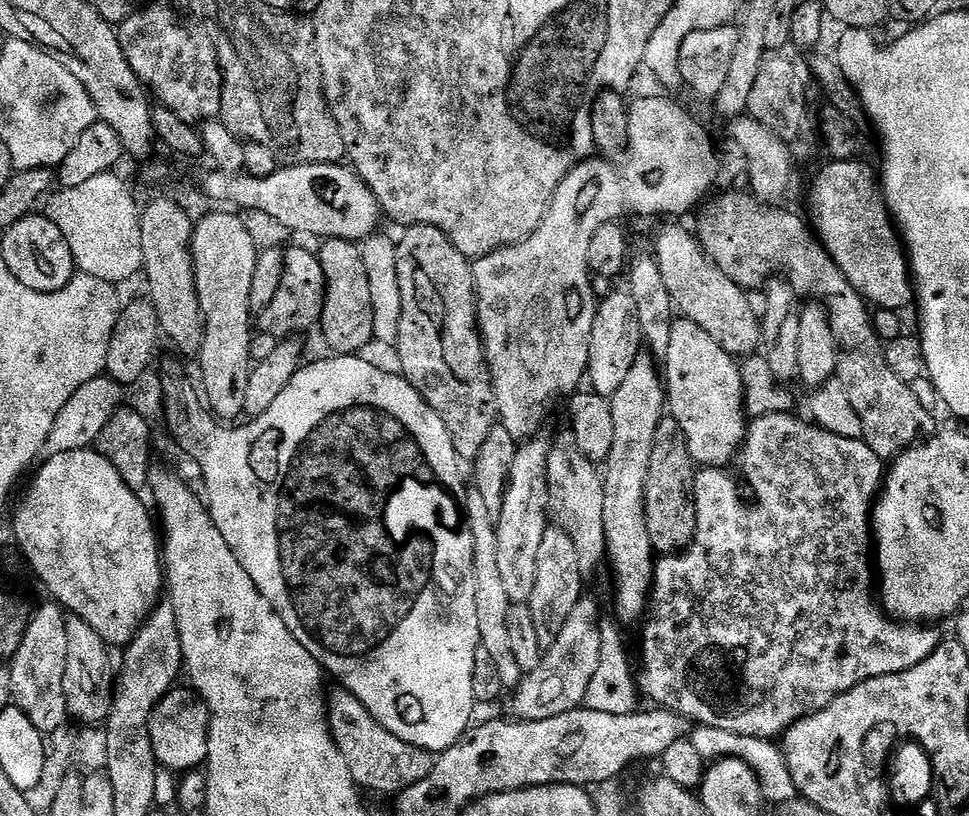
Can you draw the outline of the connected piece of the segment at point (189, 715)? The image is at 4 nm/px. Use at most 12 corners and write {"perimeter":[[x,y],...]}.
{"perimeter":[[173,687],[148,723],[157,765],[207,761],[208,705]]}

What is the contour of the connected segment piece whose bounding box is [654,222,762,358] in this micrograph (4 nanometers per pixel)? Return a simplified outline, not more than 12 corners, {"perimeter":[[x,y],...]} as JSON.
{"perimeter":[[668,222],[654,257],[683,319],[733,358],[762,344],[762,320],[705,256]]}

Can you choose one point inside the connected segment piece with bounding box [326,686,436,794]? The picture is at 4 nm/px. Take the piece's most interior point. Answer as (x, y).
(378, 760)

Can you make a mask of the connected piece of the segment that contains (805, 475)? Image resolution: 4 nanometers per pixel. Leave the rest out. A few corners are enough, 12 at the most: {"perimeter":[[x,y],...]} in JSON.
{"perimeter":[[792,412],[696,473],[638,688],[763,740],[941,633],[874,591],[886,475]]}

